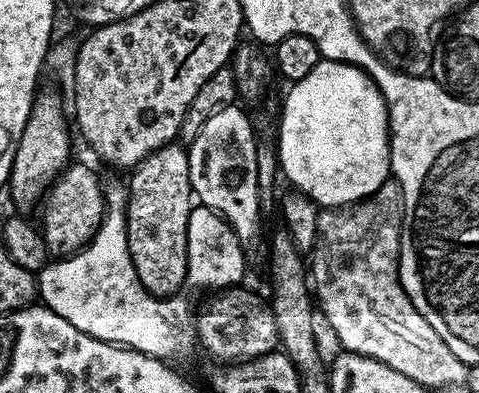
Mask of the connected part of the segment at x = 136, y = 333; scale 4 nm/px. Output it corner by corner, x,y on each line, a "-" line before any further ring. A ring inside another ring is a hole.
118,187
106,191
106,215
102,218
100,229
87,247
83,247
74,255
55,258
47,263
45,269
37,272
36,291
41,302
55,311
64,321
76,325
84,333
108,343
130,347
145,355
151,355
161,361
182,359
196,351
198,328
196,315
182,297
157,299
150,295
144,285
140,285
140,277
136,277
136,269
132,265
132,257
128,253
128,237
126,236
126,200
127,192

